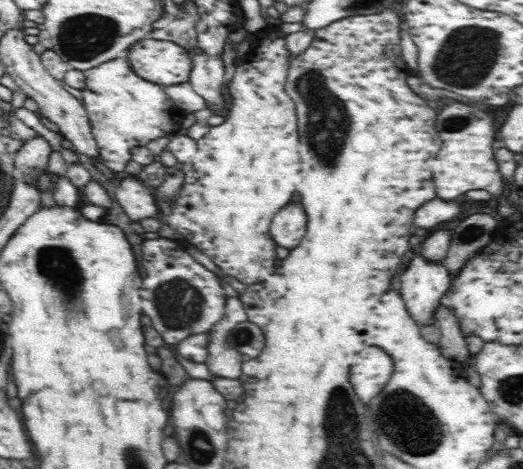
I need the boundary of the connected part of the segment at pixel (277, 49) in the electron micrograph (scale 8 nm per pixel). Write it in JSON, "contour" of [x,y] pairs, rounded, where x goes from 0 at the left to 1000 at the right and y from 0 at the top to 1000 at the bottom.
{"contour":[[[512,62],[501,70],[501,113],[474,111],[474,134],[451,141],[451,156],[436,175],[444,203],[444,228],[436,254],[409,267],[379,301],[373,324],[348,350],[352,399],[340,429],[329,437],[321,463],[310,463],[340,497],[363,510],[390,544],[413,561],[440,591],[474,608],[509,599],[516,582],[532,569],[524,561],[528,527],[516,514],[516,471],[528,450],[554,433],[566,407],[562,377],[570,373],[576,335],[570,326],[574,303],[566,275],[566,235],[562,213],[547,196],[547,168],[553,154],[554,122],[547,104],[545,79],[535,62]]]}

